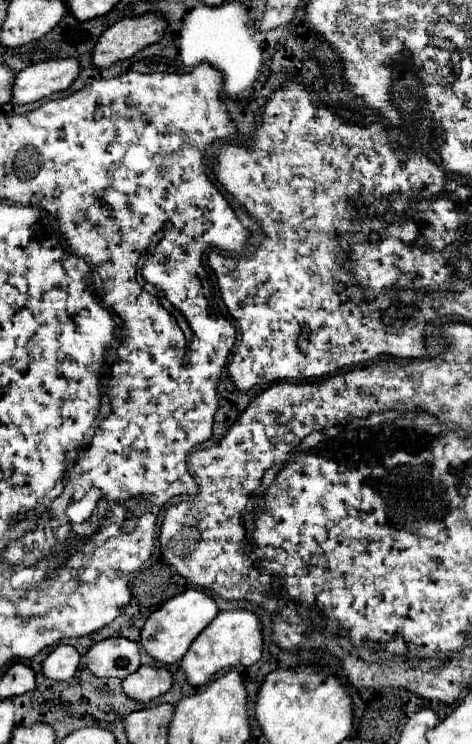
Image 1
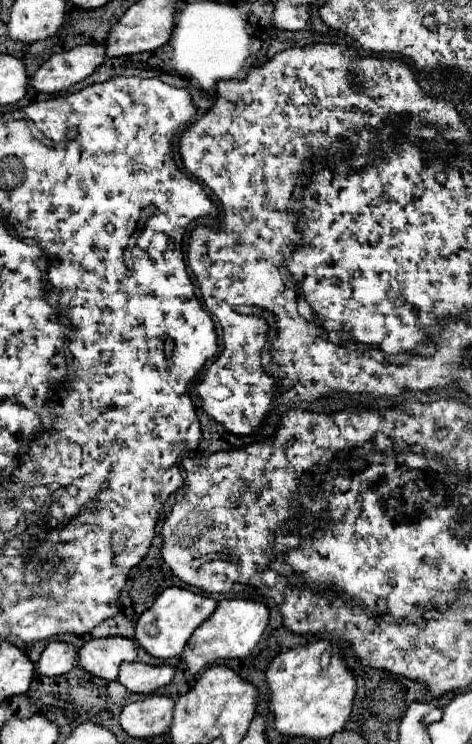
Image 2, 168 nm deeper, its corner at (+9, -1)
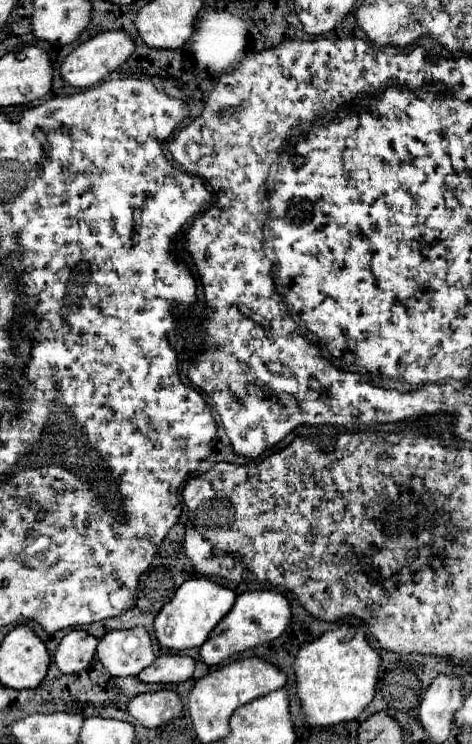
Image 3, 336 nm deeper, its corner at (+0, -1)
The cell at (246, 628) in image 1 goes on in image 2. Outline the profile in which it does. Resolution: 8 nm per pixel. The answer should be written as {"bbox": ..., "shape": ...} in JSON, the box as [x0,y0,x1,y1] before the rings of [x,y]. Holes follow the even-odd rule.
{"bbox":[182,600,270,674],"shape":[[[222,600],[214,614],[192,634],[190,642],[184,648],[182,660],[186,662],[190,674],[198,674],[216,660],[228,658],[246,658],[254,646],[258,644],[260,636],[268,626],[270,610],[264,602],[258,600]]]}

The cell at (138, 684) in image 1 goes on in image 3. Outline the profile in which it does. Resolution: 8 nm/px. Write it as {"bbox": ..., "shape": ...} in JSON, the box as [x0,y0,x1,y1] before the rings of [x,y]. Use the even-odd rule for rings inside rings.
{"bbox":[139,656,195,684],"shape":[[[159,656],[151,666],[139,672],[141,682],[151,684],[177,684],[193,676],[195,660],[189,656]]]}

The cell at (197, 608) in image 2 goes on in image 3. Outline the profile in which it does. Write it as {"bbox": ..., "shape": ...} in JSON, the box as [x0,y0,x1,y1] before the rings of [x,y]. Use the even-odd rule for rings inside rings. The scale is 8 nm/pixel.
{"bbox":[153,578,235,650],"shape":[[[207,578],[187,580],[179,586],[173,600],[167,602],[157,614],[153,622],[155,636],[163,648],[171,650],[199,648],[207,640],[209,632],[219,624],[219,620],[231,610],[233,602],[235,602],[235,592],[225,586],[219,586]]]}

